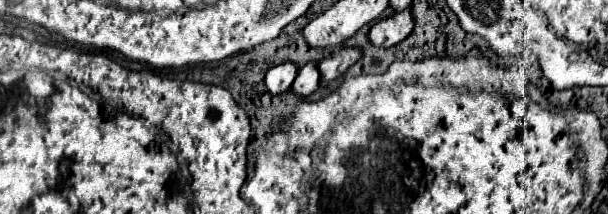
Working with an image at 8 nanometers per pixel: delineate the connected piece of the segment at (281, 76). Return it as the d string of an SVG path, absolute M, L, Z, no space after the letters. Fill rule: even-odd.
M284 62L284 64L272 66L266 72L266 86L272 94L286 92L286 90L290 90L296 74L298 74L298 66L294 62Z

